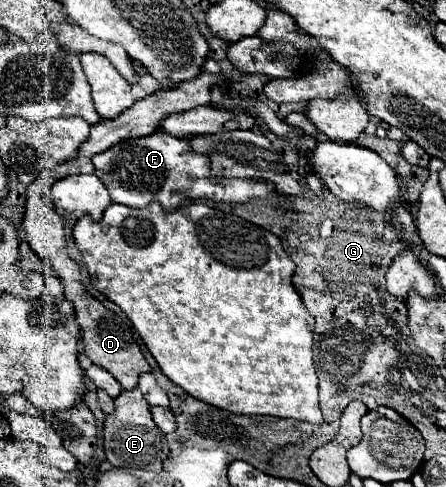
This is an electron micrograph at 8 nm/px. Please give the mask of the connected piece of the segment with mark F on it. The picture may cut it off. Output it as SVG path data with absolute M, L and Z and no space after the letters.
M162 131L116 143L104 153L94 155L92 163L96 167L96 177L110 191L112 201L130 207L146 207L150 201L160 201L166 211L174 211L188 201L204 197L208 201L244 203L250 197L266 197L272 201L272 197L278 195L272 187L266 187L266 183L250 183L250 179L210 179L210 175L206 175L210 163L206 163L202 155L194 155L186 139Z

